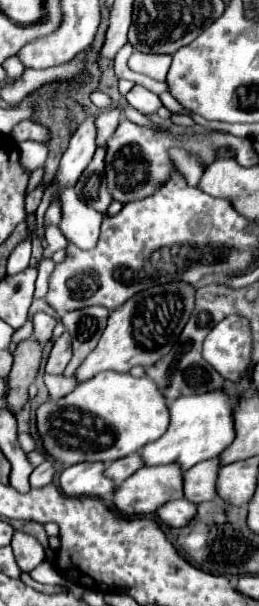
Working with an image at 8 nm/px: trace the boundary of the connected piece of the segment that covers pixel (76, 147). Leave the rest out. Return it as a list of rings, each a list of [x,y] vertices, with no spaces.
[[[98,114],[88,116],[82,124],[78,124],[76,132],[70,138],[70,146],[66,148],[62,160],[60,160],[60,168],[58,168],[58,182],[60,188],[74,184],[82,170],[90,164],[90,158],[96,152],[96,118]]]

